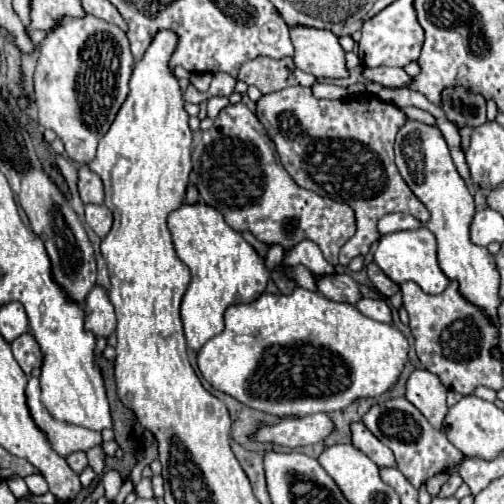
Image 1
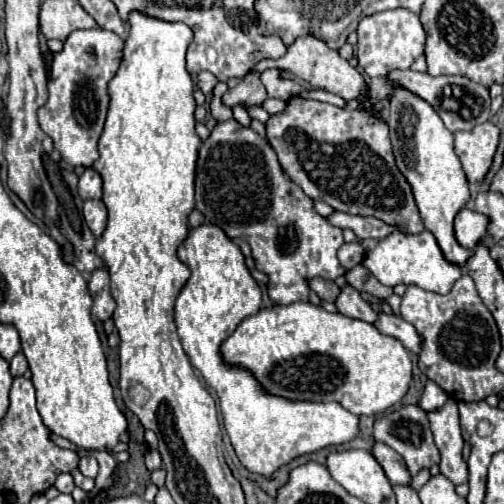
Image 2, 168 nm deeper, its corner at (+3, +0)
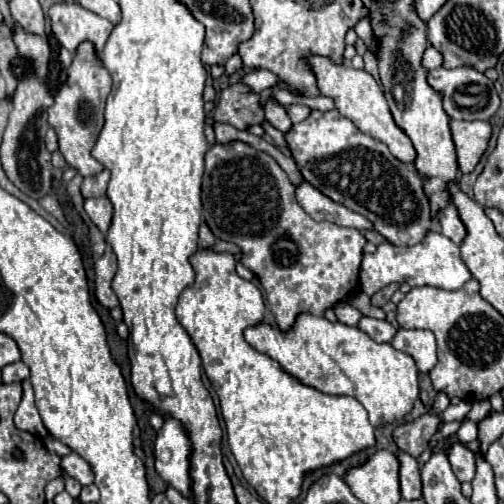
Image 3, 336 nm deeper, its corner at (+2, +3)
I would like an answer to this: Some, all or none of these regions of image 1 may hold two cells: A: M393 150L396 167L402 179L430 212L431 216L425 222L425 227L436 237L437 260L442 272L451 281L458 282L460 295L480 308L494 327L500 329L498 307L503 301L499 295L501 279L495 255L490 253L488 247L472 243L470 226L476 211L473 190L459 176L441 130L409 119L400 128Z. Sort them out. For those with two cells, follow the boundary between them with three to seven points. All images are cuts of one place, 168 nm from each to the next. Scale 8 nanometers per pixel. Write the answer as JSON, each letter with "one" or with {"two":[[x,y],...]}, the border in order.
{"A":"one"}

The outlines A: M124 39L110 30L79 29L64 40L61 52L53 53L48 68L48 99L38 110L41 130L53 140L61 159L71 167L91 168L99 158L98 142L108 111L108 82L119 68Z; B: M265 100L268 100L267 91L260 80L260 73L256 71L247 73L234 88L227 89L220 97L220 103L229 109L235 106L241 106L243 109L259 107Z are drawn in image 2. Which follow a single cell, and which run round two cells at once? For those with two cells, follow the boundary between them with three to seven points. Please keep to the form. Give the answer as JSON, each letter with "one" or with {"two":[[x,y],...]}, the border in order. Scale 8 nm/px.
{"A":"one","B":"one"}

